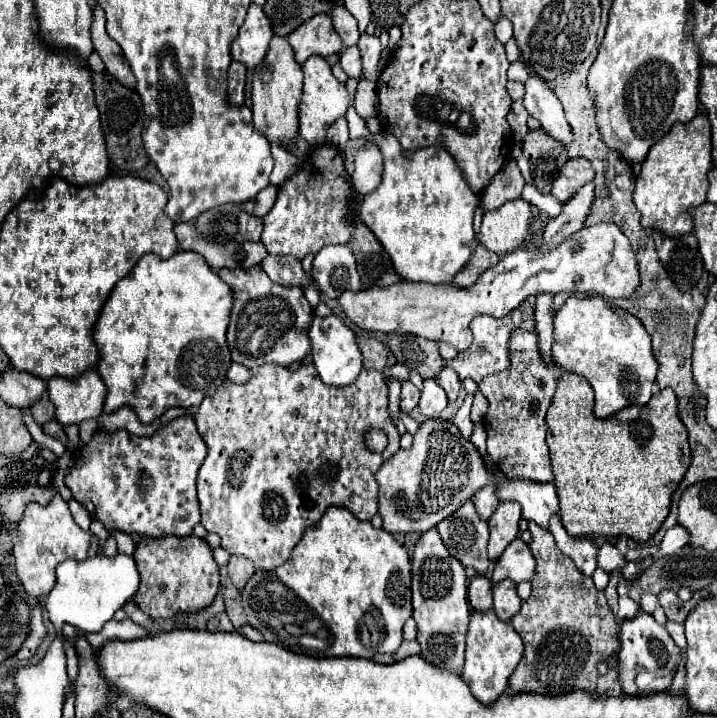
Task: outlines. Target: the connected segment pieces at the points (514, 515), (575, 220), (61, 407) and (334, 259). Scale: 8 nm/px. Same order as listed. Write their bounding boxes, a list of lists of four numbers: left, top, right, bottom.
[[487,501,521,559],[543,183,593,247],[47,369,107,425],[311,245,363,299]]

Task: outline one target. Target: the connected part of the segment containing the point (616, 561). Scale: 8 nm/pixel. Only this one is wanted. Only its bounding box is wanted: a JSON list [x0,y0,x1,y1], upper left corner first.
[597,543,625,573]

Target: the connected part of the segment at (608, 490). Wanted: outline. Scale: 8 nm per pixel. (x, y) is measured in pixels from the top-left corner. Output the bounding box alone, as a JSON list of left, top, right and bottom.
[547,371,691,543]

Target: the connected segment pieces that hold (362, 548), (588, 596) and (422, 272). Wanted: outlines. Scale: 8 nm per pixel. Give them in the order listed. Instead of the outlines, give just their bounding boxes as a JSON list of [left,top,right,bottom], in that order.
[[239,507,411,659],[505,523,619,697],[359,133,481,283]]

